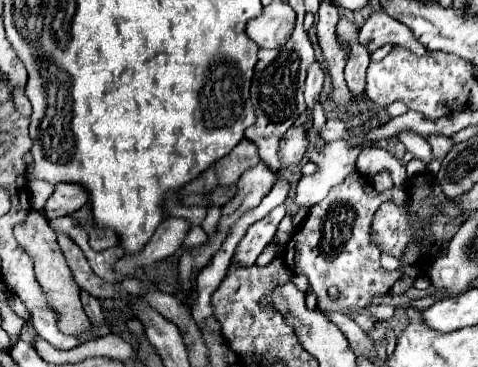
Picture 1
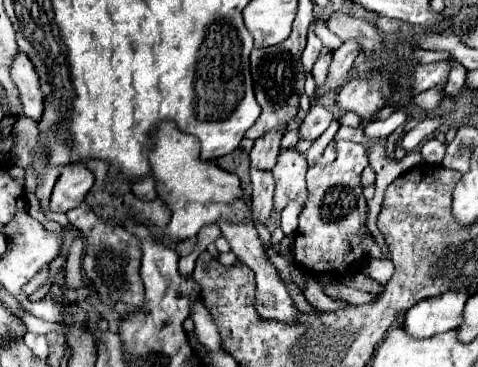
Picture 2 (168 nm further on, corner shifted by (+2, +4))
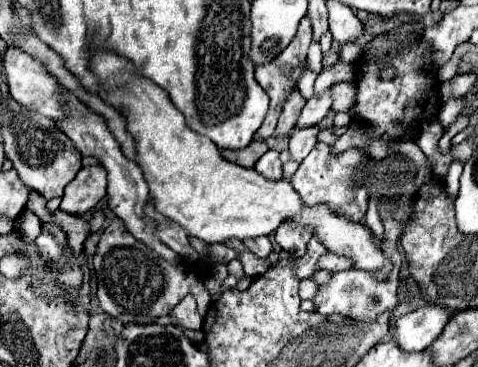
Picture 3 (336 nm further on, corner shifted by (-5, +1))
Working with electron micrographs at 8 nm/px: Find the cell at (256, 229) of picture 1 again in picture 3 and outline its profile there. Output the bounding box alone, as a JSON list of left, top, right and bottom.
[255,149,283,179]

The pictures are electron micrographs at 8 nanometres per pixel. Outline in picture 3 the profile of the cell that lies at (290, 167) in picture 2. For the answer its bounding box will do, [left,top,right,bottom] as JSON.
[275,221,311,257]

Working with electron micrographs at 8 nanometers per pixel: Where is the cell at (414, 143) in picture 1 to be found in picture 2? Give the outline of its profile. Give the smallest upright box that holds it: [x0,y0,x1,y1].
[420,138,444,164]

